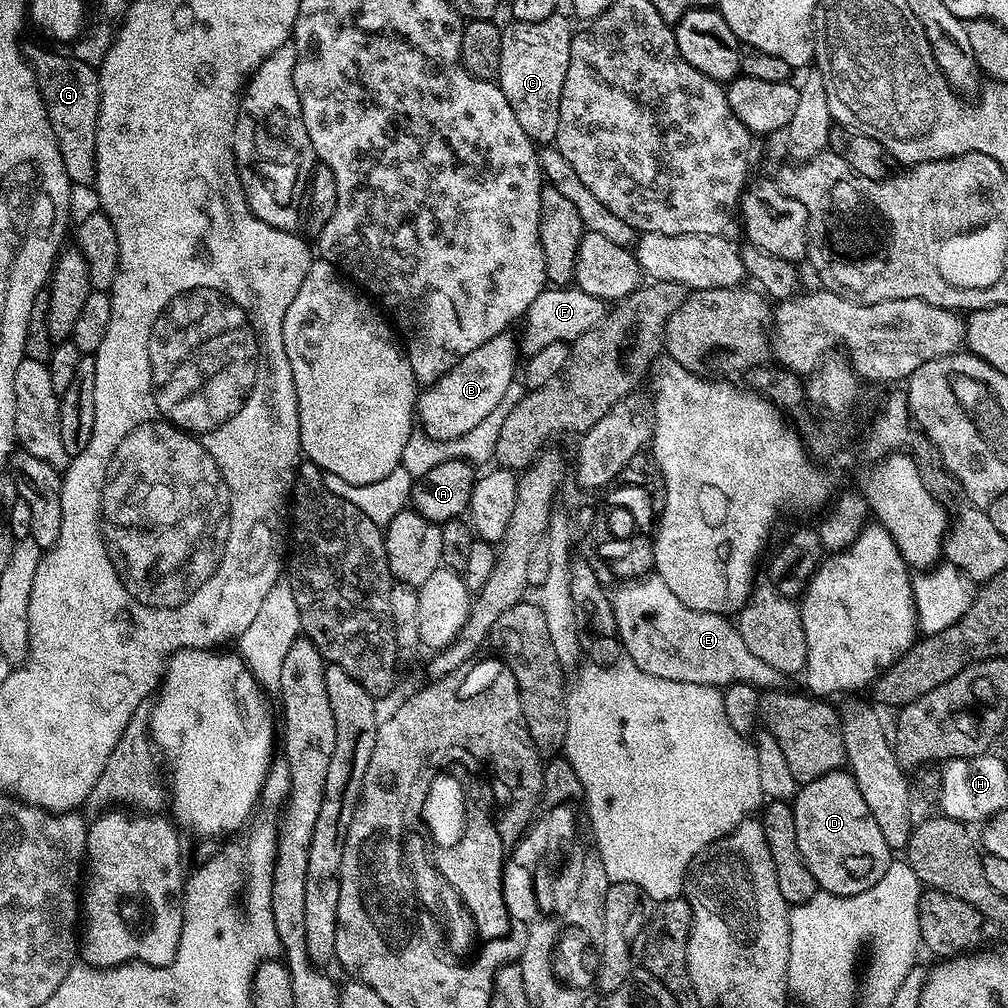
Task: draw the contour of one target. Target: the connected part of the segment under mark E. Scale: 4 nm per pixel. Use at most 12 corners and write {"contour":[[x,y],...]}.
{"contour":[[655,574],[611,593],[627,659],[654,678],[776,690],[735,623]]}

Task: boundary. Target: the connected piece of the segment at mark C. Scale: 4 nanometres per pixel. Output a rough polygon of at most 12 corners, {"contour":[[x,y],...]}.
{"contour":[[573,21],[508,22],[499,86],[529,138],[558,134]]}

